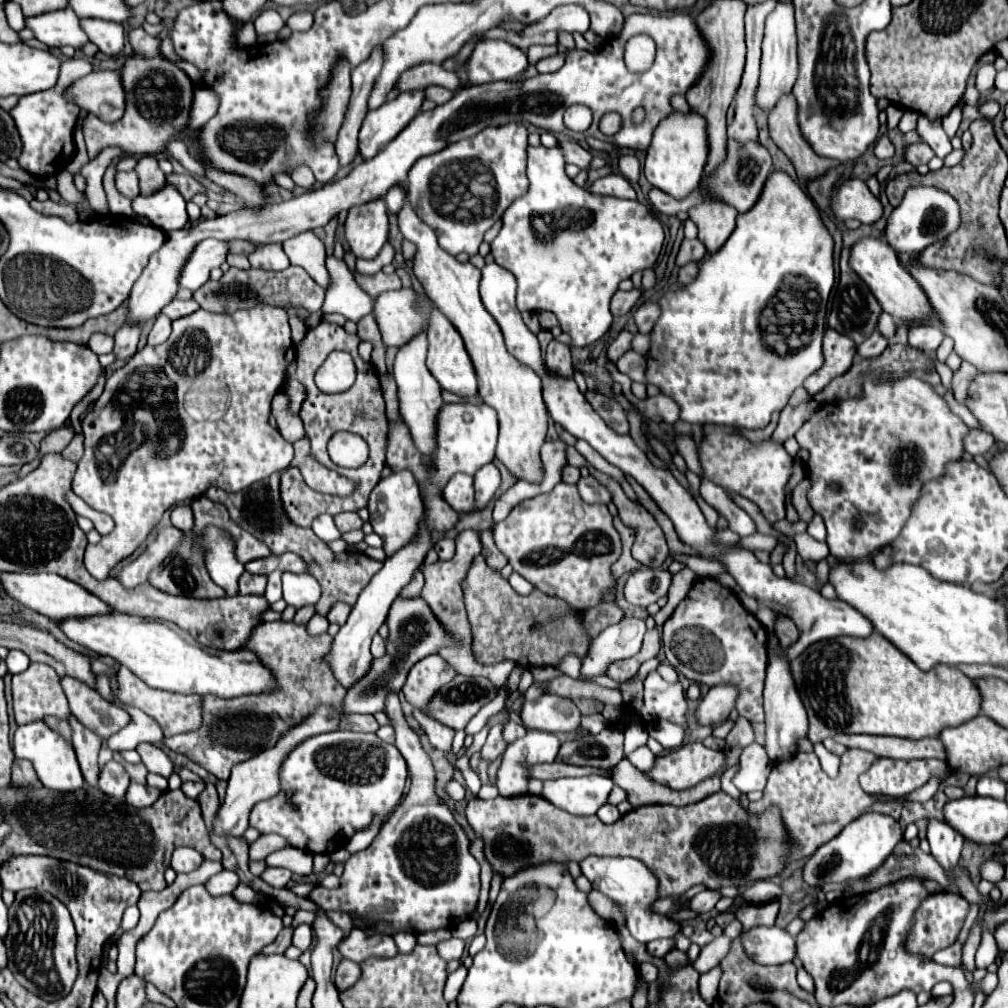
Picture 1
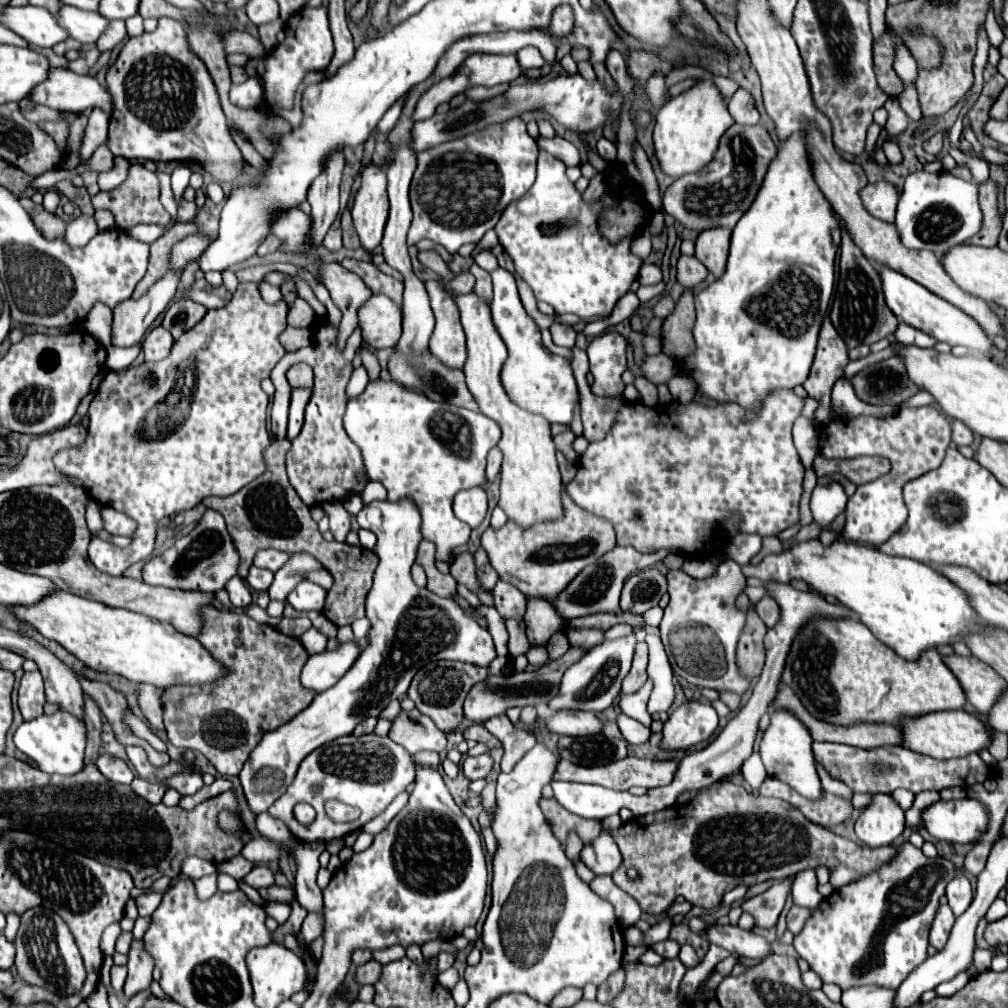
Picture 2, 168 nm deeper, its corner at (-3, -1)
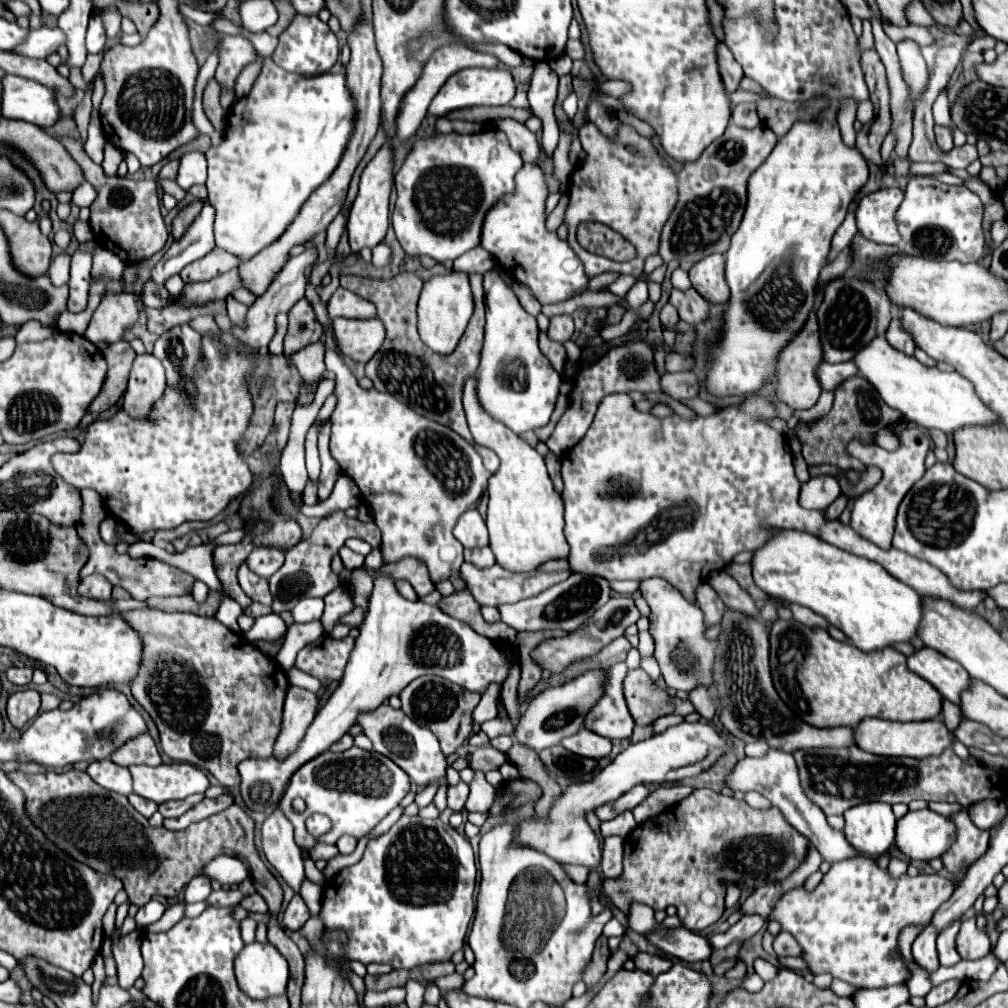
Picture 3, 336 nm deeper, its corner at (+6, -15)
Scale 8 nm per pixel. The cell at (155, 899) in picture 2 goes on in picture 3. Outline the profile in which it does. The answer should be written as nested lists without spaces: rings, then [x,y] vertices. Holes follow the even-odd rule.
[[[149,900],[145,906],[139,908],[135,920],[137,920],[137,930],[143,930],[147,924],[153,924],[155,920],[159,920],[165,912],[165,906],[157,900]]]

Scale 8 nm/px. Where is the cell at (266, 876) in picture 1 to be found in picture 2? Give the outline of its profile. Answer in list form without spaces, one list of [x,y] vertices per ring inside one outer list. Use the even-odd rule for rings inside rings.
[[[256,866],[246,878],[244,882],[248,882],[250,886],[254,888],[268,888],[268,886],[274,886],[274,872],[268,868],[268,866]]]

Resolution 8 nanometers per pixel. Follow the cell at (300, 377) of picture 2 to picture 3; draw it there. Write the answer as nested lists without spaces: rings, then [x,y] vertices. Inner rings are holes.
[[[301,298],[289,310],[289,330],[285,336],[285,356],[291,356],[291,350],[299,350],[311,342],[317,342],[323,334],[323,326],[315,318],[315,310],[307,298]]]

